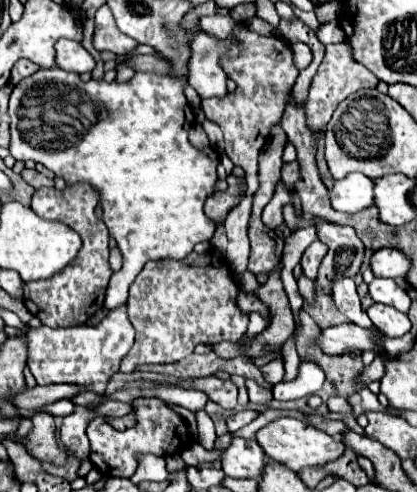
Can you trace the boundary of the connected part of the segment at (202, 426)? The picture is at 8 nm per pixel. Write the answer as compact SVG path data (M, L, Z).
M195 411L195 419L197 419L197 427L199 427L199 443L205 449L213 449L215 425L213 425L211 417L205 411Z

